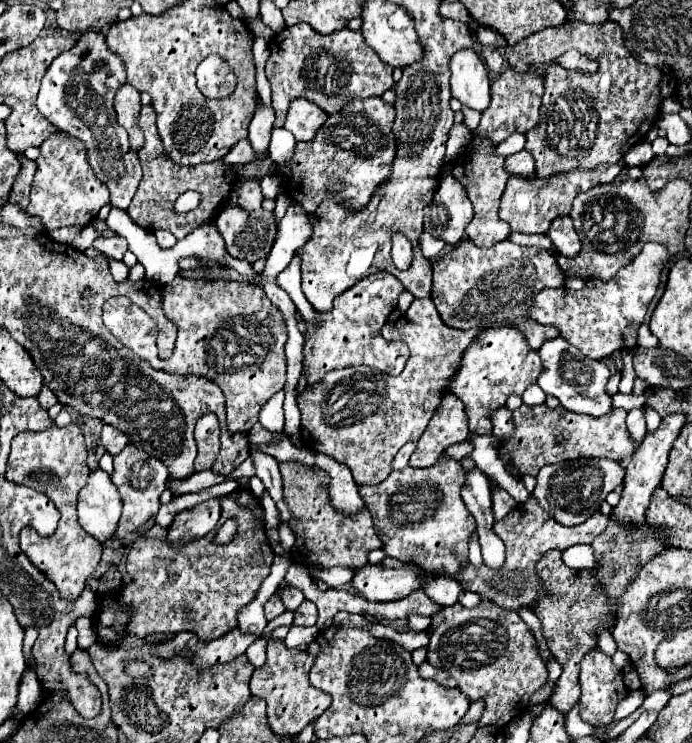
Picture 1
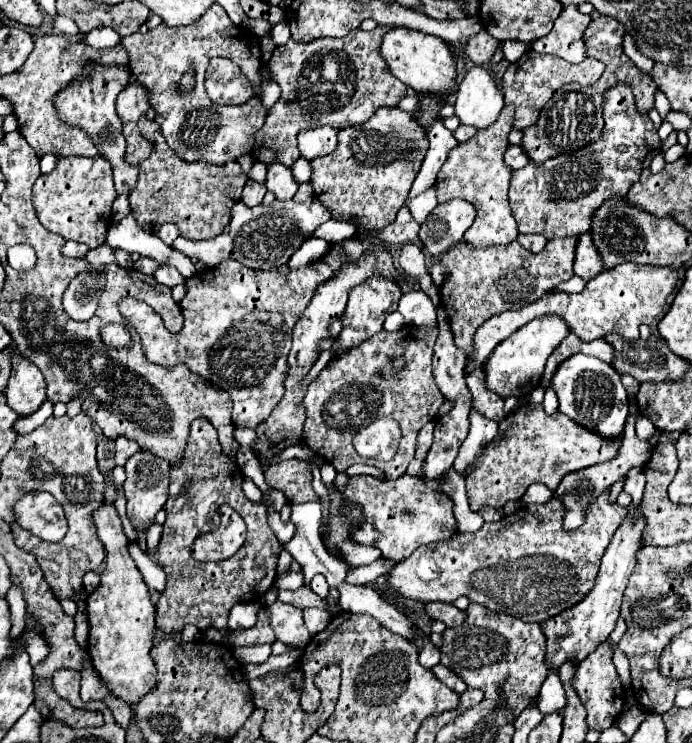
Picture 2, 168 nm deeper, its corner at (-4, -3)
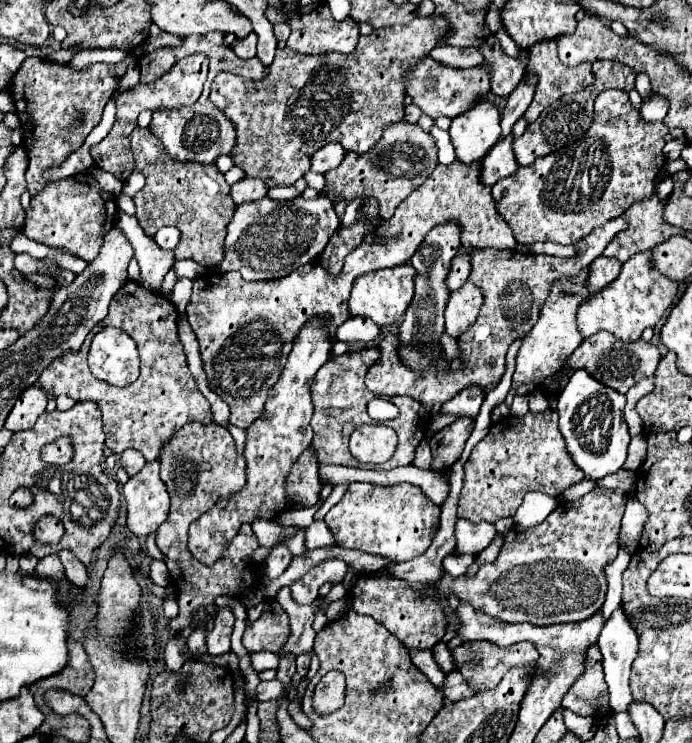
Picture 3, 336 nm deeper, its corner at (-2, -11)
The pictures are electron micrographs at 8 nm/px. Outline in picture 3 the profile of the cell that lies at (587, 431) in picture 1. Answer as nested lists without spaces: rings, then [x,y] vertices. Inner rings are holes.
[[[556,411],[526,413],[524,417],[500,419],[498,423],[494,423],[490,427],[488,435],[472,449],[472,455],[466,463],[464,487],[460,491],[458,517],[468,519],[472,523],[478,523],[482,519],[496,523],[502,517],[512,517],[528,491],[542,491],[550,497],[560,497],[570,485],[576,485],[582,479],[584,479],[584,475],[582,475],[582,471],[578,471],[578,467],[574,467],[570,453],[566,451],[562,433],[558,431],[558,413]]]

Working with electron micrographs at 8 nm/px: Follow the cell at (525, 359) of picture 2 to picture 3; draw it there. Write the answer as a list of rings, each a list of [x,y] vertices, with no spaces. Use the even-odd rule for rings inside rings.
[[[582,269],[576,277],[558,279],[558,283],[552,285],[550,295],[540,311],[540,317],[532,331],[522,339],[522,347],[516,357],[516,371],[512,377],[512,391],[516,395],[528,397],[530,393],[534,393],[542,385],[542,381],[552,377],[562,367],[562,363],[574,353],[574,349],[582,343],[582,335],[576,329],[576,309],[582,301],[590,297],[590,291],[584,285],[586,273],[588,269]]]

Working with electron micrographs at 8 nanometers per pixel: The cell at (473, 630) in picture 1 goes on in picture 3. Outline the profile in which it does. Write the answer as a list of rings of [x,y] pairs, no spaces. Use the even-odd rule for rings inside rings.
[[[464,641],[460,647],[452,649],[452,657],[454,657],[454,669],[462,673],[468,687],[472,687],[474,691],[480,691],[480,689],[496,687],[504,677],[504,673],[512,667],[534,669],[538,661],[538,651],[532,643],[526,643],[526,641],[520,641],[510,647],[498,647],[496,643],[490,643],[490,641]]]

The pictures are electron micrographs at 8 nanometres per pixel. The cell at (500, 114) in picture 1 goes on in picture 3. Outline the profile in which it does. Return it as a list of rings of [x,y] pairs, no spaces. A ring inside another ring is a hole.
[[[554,39],[536,43],[534,47],[530,47],[530,57],[528,57],[528,67],[526,67],[528,75],[536,77],[536,91],[534,91],[534,99],[530,103],[530,107],[524,113],[526,123],[534,123],[538,119],[538,115],[552,105],[560,95],[564,93],[578,93],[584,87],[590,87],[594,83],[594,73],[592,73],[592,65],[590,63],[582,63],[578,67],[564,67],[564,63],[558,59],[558,51],[556,51],[556,43]]]

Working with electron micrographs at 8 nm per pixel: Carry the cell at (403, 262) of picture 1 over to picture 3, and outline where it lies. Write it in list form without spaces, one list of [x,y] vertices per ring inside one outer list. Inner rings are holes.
[[[408,121],[392,123],[382,133],[382,139],[370,151],[366,151],[366,155],[348,151],[342,163],[324,175],[326,187],[322,189],[322,193],[330,197],[334,205],[340,201],[350,203],[354,199],[370,203],[370,199],[374,199],[378,201],[378,215],[388,219],[390,215],[394,215],[398,203],[402,203],[414,189],[418,189],[434,171],[434,167],[438,165],[436,151],[438,149],[434,137],[422,131],[418,125]]]

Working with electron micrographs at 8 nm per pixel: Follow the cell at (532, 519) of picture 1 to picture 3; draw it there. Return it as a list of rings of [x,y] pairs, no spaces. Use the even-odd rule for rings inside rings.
[[[596,489],[572,503],[560,503],[540,525],[522,527],[516,525],[504,533],[504,545],[494,563],[484,563],[474,577],[460,575],[452,577],[448,571],[440,579],[430,583],[434,591],[444,597],[456,595],[460,601],[470,603],[476,611],[496,617],[506,623],[532,623],[532,625],[554,625],[574,623],[588,619],[600,611],[606,597],[606,573],[604,567],[616,559],[618,535],[622,525],[622,507],[628,495],[620,489]]]

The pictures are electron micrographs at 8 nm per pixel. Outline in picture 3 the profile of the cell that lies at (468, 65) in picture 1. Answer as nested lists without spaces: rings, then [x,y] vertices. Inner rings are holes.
[[[480,99],[470,107],[470,111],[452,119],[448,133],[456,147],[456,157],[464,163],[472,163],[482,159],[498,141],[500,113],[494,103]]]

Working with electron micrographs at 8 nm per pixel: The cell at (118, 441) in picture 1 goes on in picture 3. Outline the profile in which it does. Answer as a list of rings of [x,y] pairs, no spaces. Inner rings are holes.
[[[126,449],[120,453],[120,465],[126,469],[128,475],[134,475],[138,473],[142,467],[144,467],[144,455],[140,451],[134,451],[134,449]]]

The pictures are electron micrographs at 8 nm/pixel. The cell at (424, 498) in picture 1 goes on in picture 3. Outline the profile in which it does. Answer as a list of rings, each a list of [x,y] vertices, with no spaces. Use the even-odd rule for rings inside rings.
[[[350,483],[342,501],[324,517],[334,539],[344,549],[360,549],[392,561],[410,561],[422,555],[440,529],[440,507],[422,495],[420,487],[400,483],[380,487],[372,483]]]

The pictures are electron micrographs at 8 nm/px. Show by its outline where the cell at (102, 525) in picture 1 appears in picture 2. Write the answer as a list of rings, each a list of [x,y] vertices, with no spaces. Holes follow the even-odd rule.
[[[104,503],[104,507],[92,515],[92,521],[96,523],[100,541],[106,549],[106,569],[100,573],[98,589],[86,599],[90,623],[88,653],[92,657],[92,667],[108,693],[128,705],[134,705],[156,683],[156,665],[150,657],[150,649],[154,647],[152,639],[156,633],[154,605],[142,573],[128,553],[128,539],[116,509],[110,503]]]

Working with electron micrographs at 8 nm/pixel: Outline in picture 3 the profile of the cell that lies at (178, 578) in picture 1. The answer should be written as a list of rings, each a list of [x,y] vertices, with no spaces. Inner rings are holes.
[[[186,423],[186,427],[178,429],[174,437],[164,445],[160,455],[160,477],[168,487],[170,493],[170,513],[168,519],[156,531],[156,545],[164,555],[164,563],[170,571],[170,587],[174,587],[178,599],[178,615],[170,619],[170,629],[174,633],[182,633],[192,623],[192,613],[200,607],[218,609],[214,599],[220,595],[242,597],[260,587],[260,567],[252,565],[252,555],[258,549],[258,539],[250,525],[242,525],[232,545],[226,549],[224,557],[216,561],[212,567],[198,563],[188,547],[186,547],[186,527],[196,521],[202,513],[206,513],[218,499],[236,495],[244,483],[244,455],[236,453],[234,439],[216,423],[202,425],[202,423]]]

